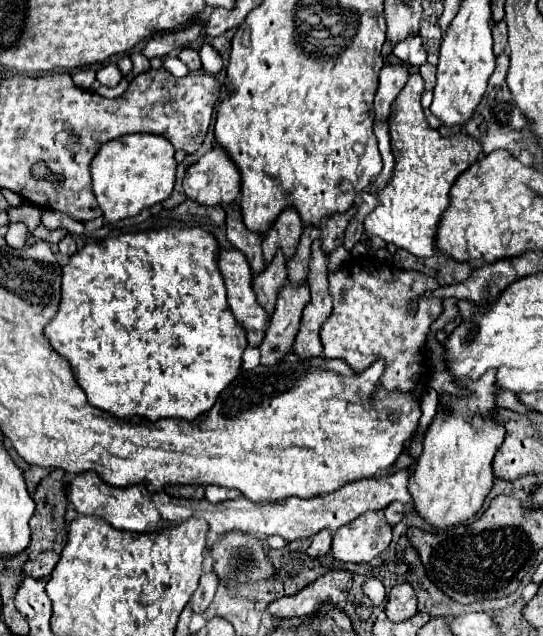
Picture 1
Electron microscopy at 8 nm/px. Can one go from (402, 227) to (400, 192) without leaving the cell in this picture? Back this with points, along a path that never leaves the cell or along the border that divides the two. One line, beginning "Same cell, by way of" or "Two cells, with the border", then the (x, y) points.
Same cell, by way of (396, 209)

